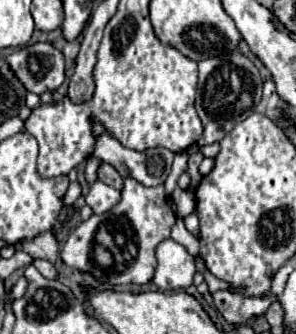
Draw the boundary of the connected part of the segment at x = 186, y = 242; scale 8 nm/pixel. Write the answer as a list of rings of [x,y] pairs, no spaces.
[[[178,217],[176,219],[176,225],[172,227],[172,239],[180,245],[186,247],[186,251],[192,255],[192,257],[198,257],[198,239],[184,227],[184,219]]]

